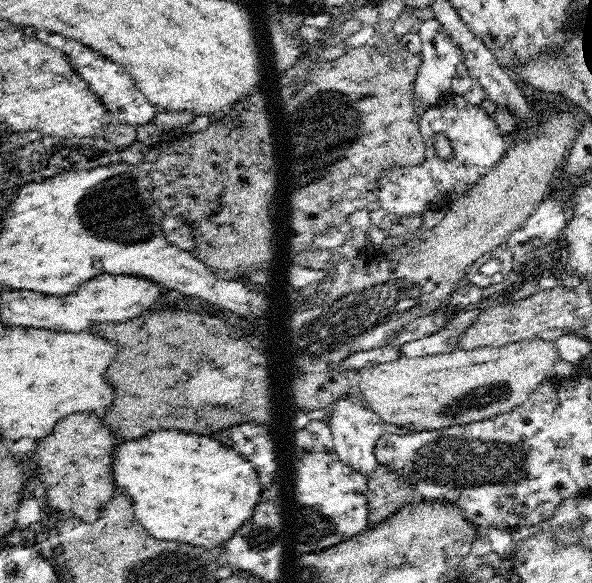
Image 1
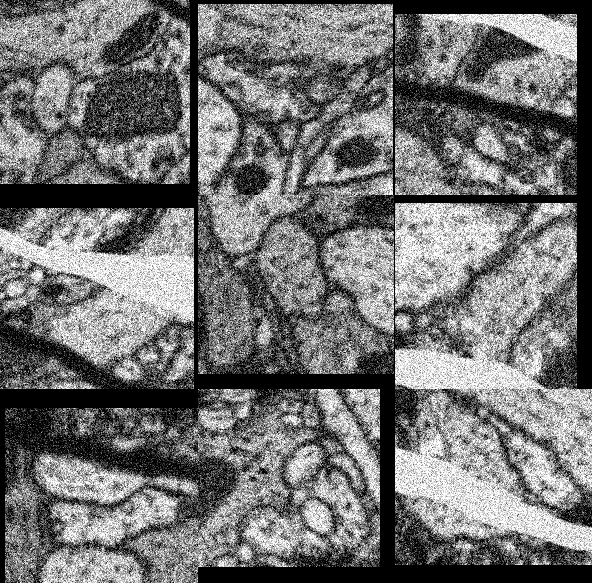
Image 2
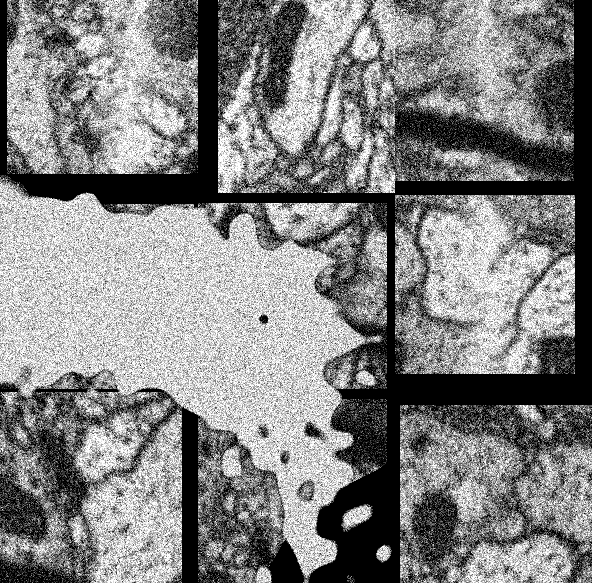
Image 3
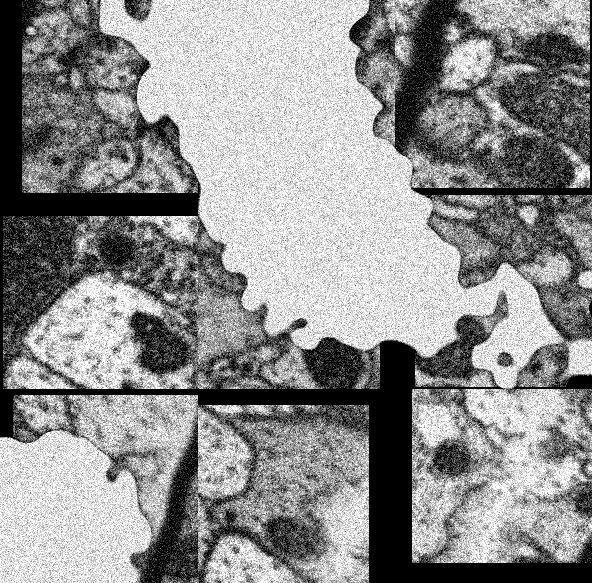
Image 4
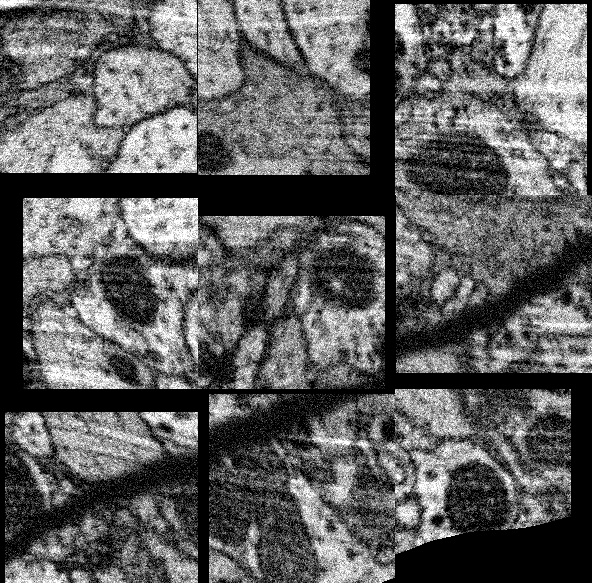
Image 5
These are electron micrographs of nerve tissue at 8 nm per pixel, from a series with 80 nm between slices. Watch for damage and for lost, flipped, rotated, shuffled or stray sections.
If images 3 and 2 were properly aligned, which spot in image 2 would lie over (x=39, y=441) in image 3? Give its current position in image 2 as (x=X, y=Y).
(x=547, y=558)

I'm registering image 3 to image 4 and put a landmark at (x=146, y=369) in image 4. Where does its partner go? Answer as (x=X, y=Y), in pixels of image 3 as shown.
(x=546, y=343)

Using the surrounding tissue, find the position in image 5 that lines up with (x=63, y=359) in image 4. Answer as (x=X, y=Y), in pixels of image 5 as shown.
(x=300, y=5)

